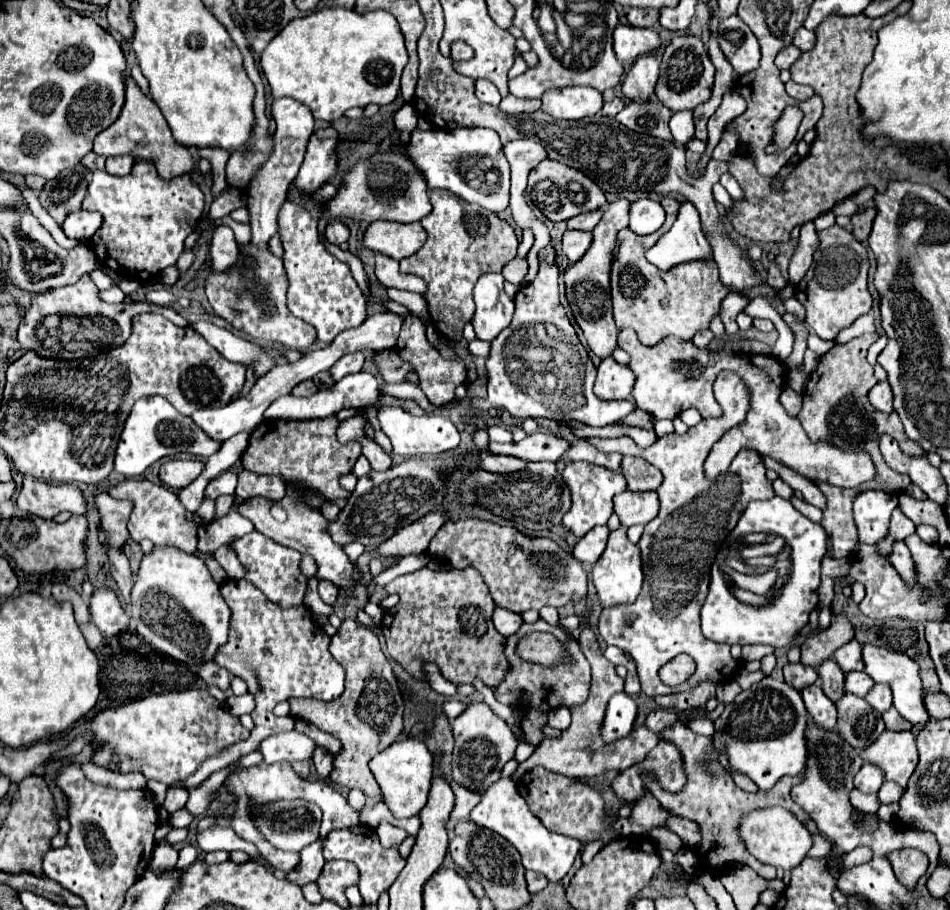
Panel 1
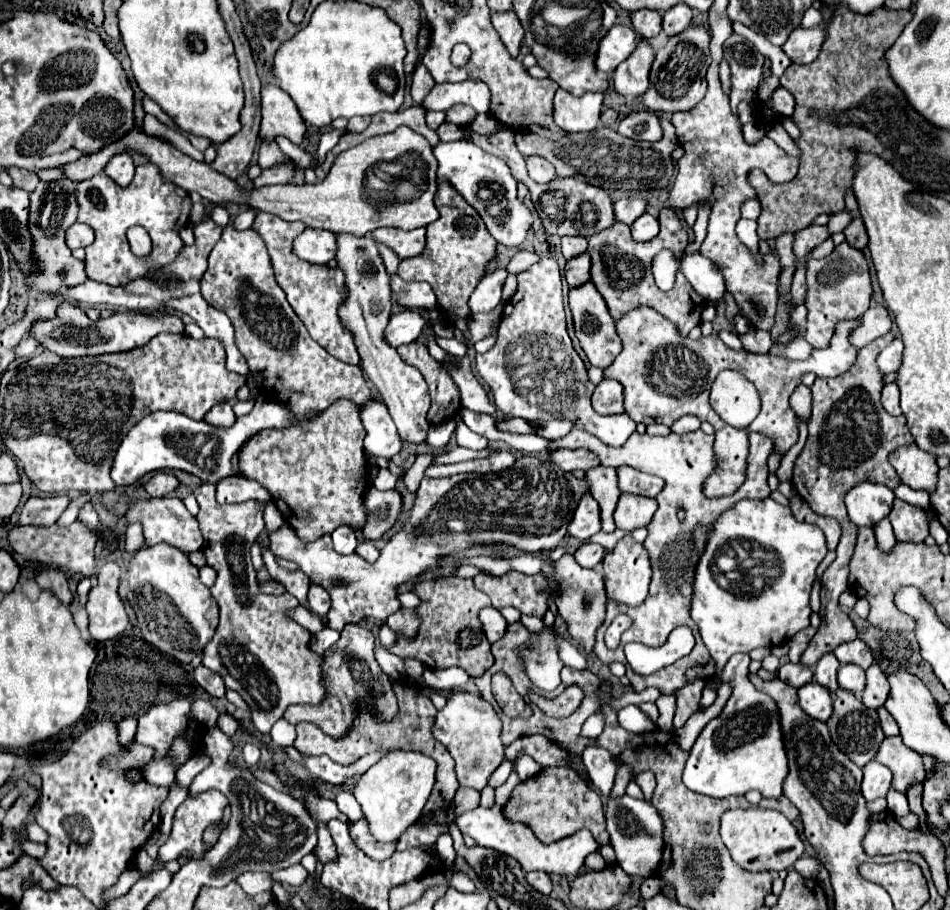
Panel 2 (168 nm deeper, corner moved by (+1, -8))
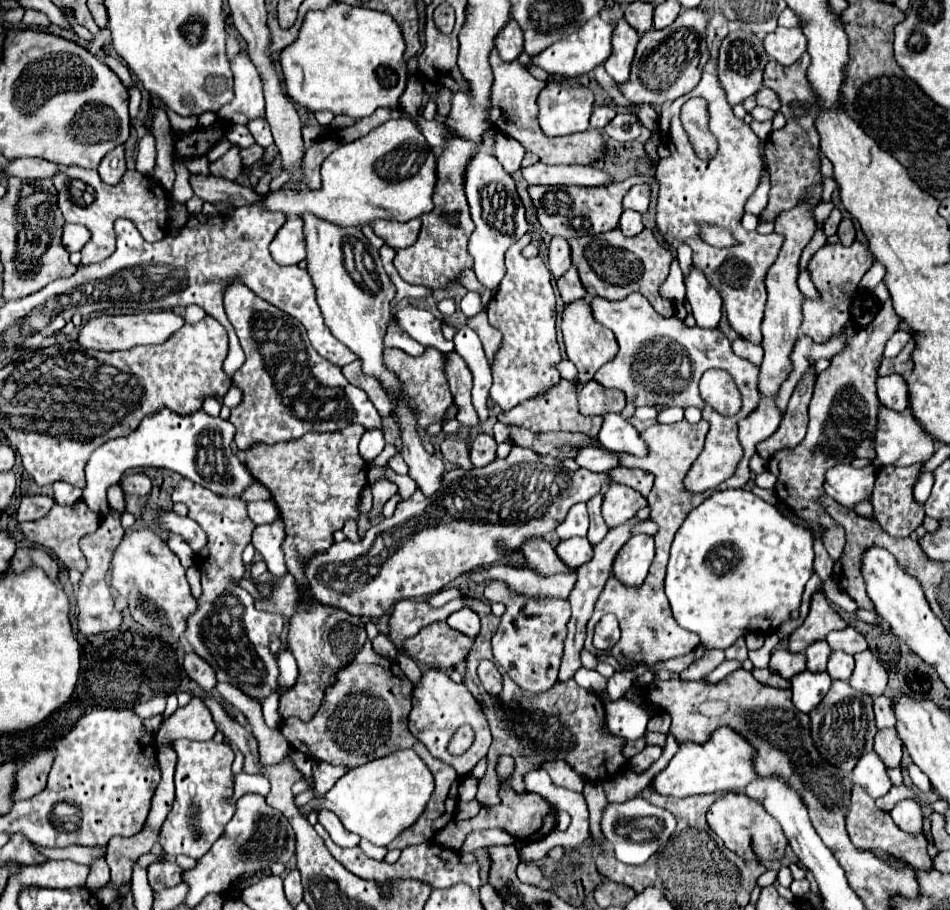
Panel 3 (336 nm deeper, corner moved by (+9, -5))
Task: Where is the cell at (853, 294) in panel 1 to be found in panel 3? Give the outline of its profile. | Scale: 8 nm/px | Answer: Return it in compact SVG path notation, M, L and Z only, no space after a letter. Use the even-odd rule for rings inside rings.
M854 241L850 247L844 247L842 243L834 243L834 245L824 245L820 247L814 257L810 259L810 277L812 283L818 287L820 299L812 301L812 299L804 299L802 303L802 333L812 337L814 343L826 343L828 339L840 335L850 319L848 313L848 293L854 291L854 287L858 287L860 279L864 277L864 273L870 269L870 265L874 263L874 255L870 253L868 245Z

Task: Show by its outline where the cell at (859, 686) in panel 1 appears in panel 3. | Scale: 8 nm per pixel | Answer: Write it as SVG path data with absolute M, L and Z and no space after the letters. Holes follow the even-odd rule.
M832 651L830 659L828 659L828 675L832 679L848 681L852 671L854 671L854 657L844 651Z

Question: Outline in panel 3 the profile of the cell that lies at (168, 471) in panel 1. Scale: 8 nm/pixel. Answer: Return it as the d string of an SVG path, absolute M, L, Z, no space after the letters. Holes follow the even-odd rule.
M144 473L126 475L126 477L122 477L122 481L118 485L122 487L122 491L126 495L148 495L152 489L152 481Z

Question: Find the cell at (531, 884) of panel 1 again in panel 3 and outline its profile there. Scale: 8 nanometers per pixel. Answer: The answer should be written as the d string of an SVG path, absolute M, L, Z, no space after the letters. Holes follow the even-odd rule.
M522 861L518 865L518 879L524 881L524 883L530 883L530 885L540 885L542 881L542 871L536 863L530 863L530 861Z

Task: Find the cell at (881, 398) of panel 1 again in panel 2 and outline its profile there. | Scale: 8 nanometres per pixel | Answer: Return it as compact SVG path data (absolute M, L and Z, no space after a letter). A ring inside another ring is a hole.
M886 384L884 388L882 388L882 406L884 406L884 410L888 412L888 414L892 414L892 416L900 416L900 406L898 406L898 386L894 386L894 384Z

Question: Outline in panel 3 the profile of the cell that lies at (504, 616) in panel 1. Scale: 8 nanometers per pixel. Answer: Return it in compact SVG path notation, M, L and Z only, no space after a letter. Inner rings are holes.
M466 607L460 609L460 611L456 611L456 613L452 613L452 615L446 619L446 623L448 623L452 629L456 629L456 631L468 635L468 637L478 635L478 631L480 631L480 619L478 619L478 615L474 615L474 611L470 611L470 609L466 609Z

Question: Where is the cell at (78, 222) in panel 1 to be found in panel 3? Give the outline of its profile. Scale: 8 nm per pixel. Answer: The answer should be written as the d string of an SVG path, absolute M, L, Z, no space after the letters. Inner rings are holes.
M66 223L64 225L64 235L62 235L62 245L66 247L68 253L80 251L90 239L90 231L84 225L74 225L74 223Z

